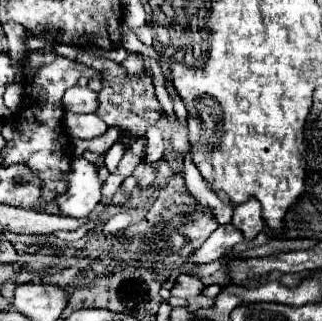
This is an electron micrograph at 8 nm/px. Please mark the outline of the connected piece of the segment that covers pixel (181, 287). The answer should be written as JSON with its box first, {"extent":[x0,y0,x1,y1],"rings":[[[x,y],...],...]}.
{"extent":[171,276,205,298],"rings":[[[179,276],[175,286],[171,288],[173,296],[181,296],[181,298],[189,298],[189,296],[197,296],[201,294],[205,288],[205,284],[199,278],[193,276]]]}

